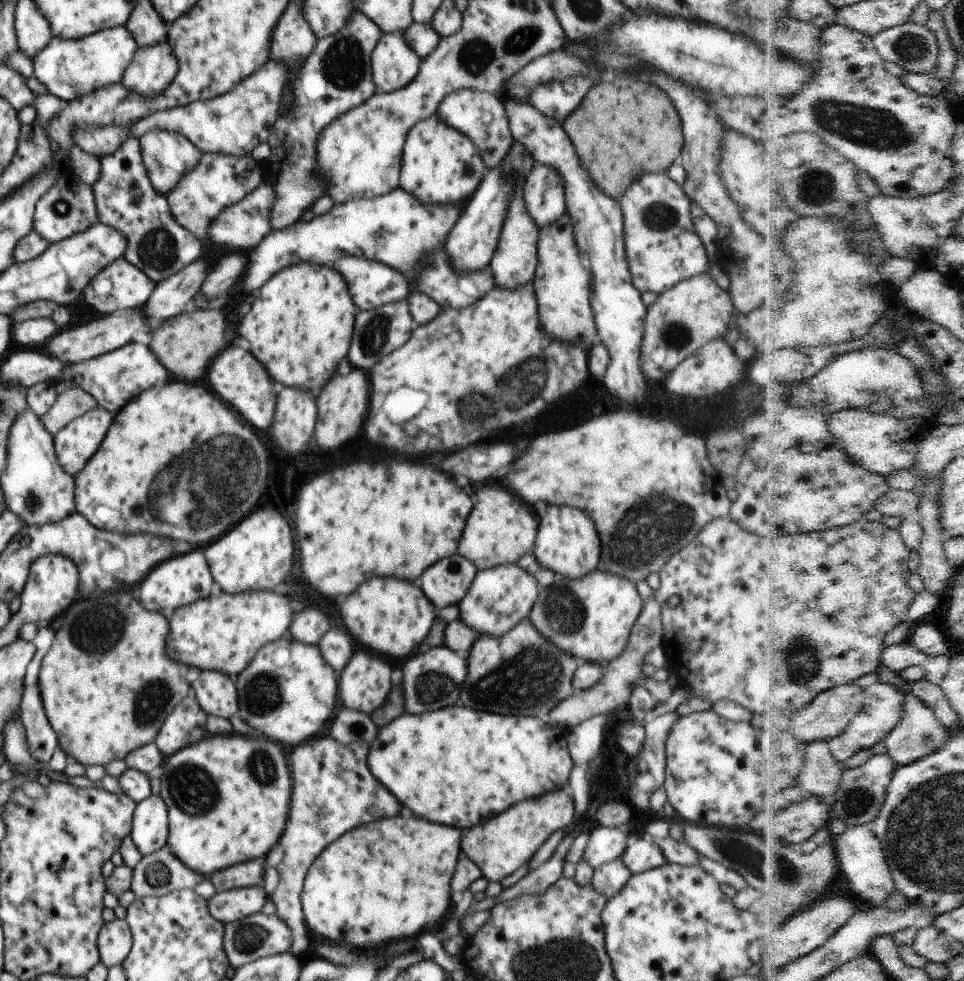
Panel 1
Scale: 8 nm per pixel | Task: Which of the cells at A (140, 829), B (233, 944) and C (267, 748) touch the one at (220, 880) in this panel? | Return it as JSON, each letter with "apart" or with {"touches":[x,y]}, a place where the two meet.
{"A":"apart","B":"apart","C":{"touches":[236,864]}}

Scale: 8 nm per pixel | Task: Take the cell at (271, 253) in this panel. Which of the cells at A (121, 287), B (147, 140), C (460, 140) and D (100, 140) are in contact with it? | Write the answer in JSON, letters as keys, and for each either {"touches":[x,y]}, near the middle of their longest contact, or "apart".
{"A":"apart","B":"apart","C":{"touches":[429,202]},"D":"apart"}

